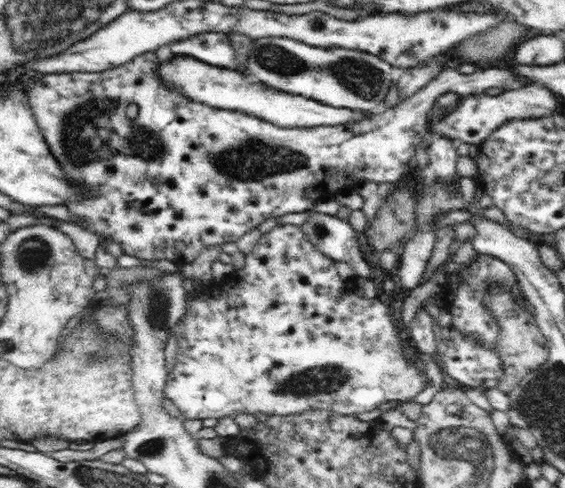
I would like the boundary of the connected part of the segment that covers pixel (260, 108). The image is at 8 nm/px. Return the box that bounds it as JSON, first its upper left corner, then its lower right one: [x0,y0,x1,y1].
[157,55,369,128]

